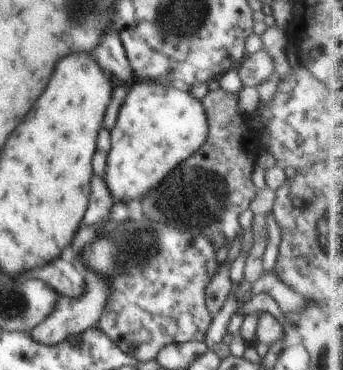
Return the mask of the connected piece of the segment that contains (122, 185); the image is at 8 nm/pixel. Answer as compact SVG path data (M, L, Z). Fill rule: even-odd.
M132 82L124 103L118 112L116 125L110 131L111 150L107 159L107 170L104 182L111 191L115 202L141 200L160 182L184 163L193 153L196 153L206 143L209 136L207 115L199 99L196 99L190 89L164 82Z

